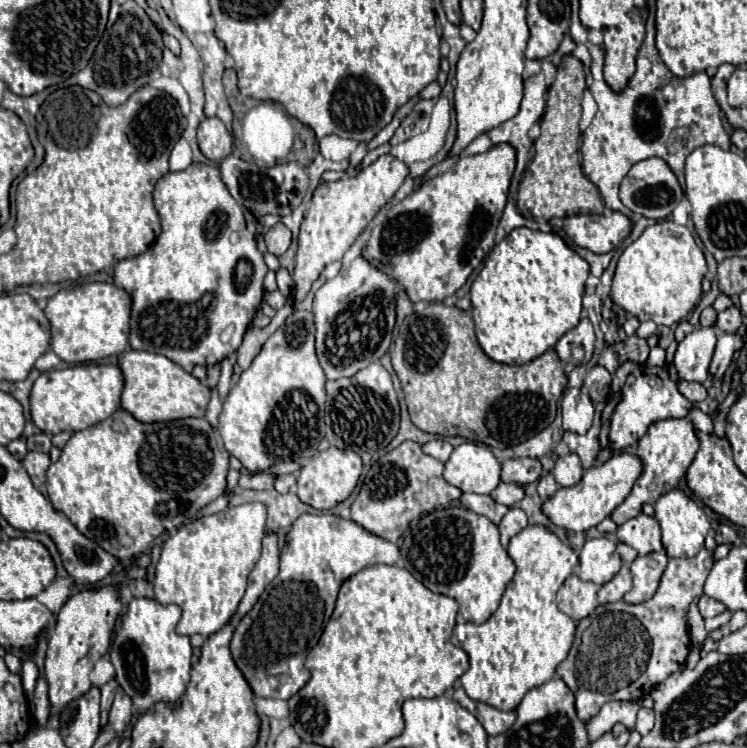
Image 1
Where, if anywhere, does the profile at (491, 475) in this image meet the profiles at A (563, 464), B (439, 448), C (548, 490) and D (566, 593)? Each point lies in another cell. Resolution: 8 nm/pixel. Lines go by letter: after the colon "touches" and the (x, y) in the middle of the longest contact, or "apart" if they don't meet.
A: apart
B: touches (450, 456)
C: apart
D: apart

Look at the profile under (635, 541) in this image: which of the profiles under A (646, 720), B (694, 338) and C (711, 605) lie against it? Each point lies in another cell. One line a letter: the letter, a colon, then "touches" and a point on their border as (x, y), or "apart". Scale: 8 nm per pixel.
A: apart
B: apart
C: apart

